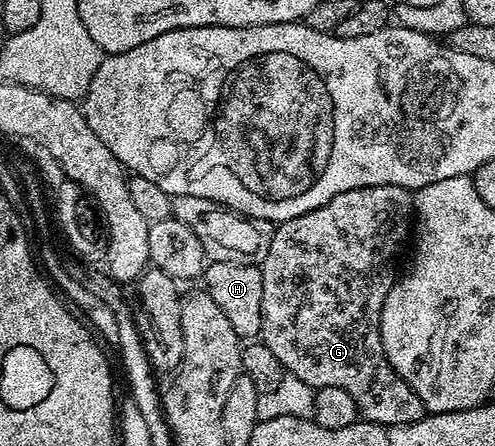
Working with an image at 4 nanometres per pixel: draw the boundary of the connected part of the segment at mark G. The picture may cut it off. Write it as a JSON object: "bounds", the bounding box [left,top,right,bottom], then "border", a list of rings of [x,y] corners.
{"bounds":[260,184,428,424],"border":[[[385,184],[384,186],[344,190],[340,194],[336,194],[336,198],[324,202],[324,206],[320,206],[308,214],[300,214],[300,218],[281,221],[275,227],[272,246],[268,246],[268,254],[264,254],[260,265],[264,278],[261,343],[266,344],[268,350],[272,350],[272,354],[276,354],[276,358],[280,358],[282,367],[286,369],[289,375],[300,378],[300,382],[304,382],[310,388],[317,390],[324,386],[340,386],[340,390],[345,390],[352,397],[352,402],[356,402],[359,417],[372,424],[415,424],[428,415],[424,402],[416,394],[416,390],[412,390],[412,386],[408,386],[408,382],[404,382],[404,378],[400,378],[400,374],[396,374],[396,370],[388,362],[388,358],[384,354],[382,335],[380,334],[380,318],[382,317],[384,298],[390,292],[390,288],[396,279],[394,263],[398,260],[398,251],[401,250],[406,235],[408,235],[408,240],[411,232],[411,189]]]}

